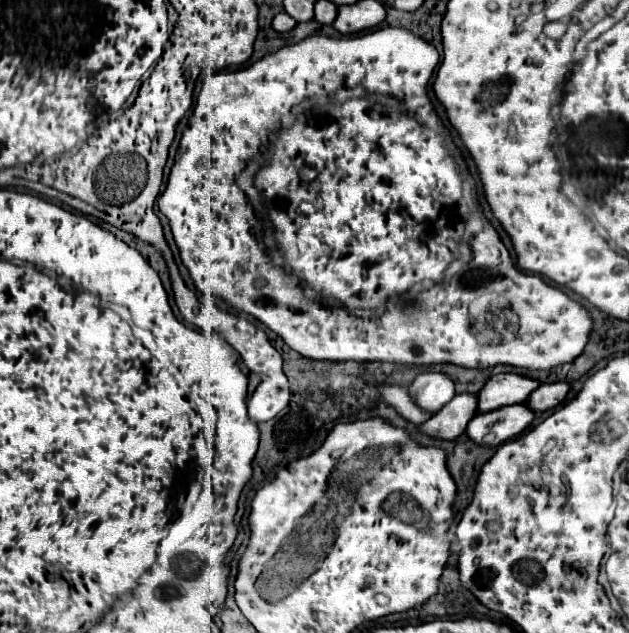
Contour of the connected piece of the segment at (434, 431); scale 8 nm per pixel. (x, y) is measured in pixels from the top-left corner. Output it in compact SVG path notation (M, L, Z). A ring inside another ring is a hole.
M458 394L442 410L438 410L424 424L420 424L418 430L430 438L454 440L466 430L466 424L474 416L476 416L474 394Z

